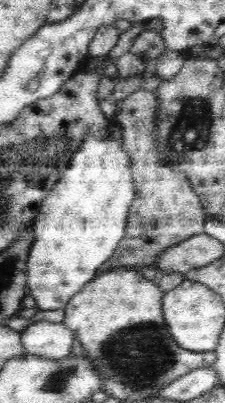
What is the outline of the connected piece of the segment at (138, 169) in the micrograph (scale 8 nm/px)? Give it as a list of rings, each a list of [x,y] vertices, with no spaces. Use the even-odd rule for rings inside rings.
[[[139,88],[124,101],[118,103],[116,117],[122,127],[123,148],[130,158],[130,171],[136,195],[131,201],[125,233],[114,255],[99,267],[97,275],[104,275],[114,267],[131,267],[141,271],[141,267],[155,267],[158,255],[192,235],[205,233],[207,221],[198,194],[194,191],[186,174],[179,169],[164,164],[164,155],[157,150],[155,137],[155,117],[159,99],[155,90]]]

